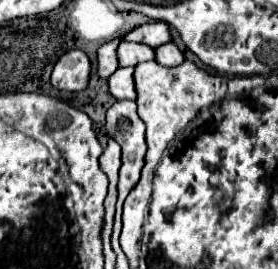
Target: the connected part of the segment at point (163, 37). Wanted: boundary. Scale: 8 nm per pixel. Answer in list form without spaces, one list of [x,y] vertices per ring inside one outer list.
[[[148,22],[148,24],[136,26],[134,30],[126,32],[122,36],[122,40],[142,42],[142,44],[148,44],[150,48],[156,48],[160,44],[170,42],[170,32],[168,32],[168,26],[164,22]]]

